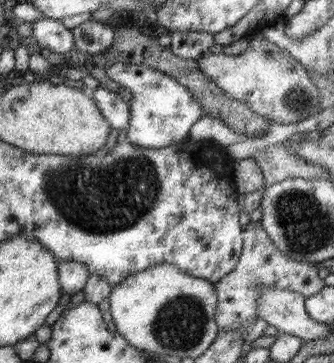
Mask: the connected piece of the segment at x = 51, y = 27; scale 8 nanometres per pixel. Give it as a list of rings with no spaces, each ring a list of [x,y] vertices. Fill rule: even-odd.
[[[40,18],[32,25],[32,37],[39,43],[41,49],[46,48],[52,52],[66,54],[74,47],[74,35],[62,21]]]

